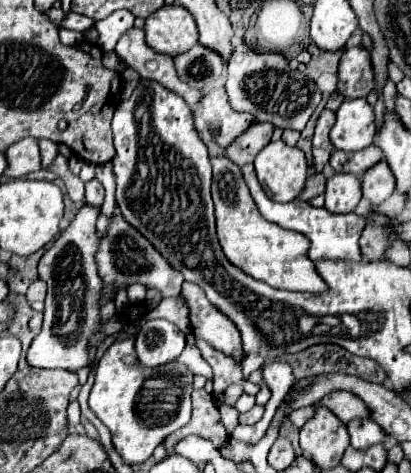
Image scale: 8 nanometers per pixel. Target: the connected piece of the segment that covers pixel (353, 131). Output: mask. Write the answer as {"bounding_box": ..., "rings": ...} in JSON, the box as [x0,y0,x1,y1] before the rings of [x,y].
{"bounding_box":[330,99,376,151],"rings":[[[344,99],[340,109],[336,111],[336,123],[330,129],[330,141],[336,149],[342,151],[360,151],[368,145],[372,145],[376,135],[376,125],[374,125],[374,111],[368,105],[366,99]]]}

